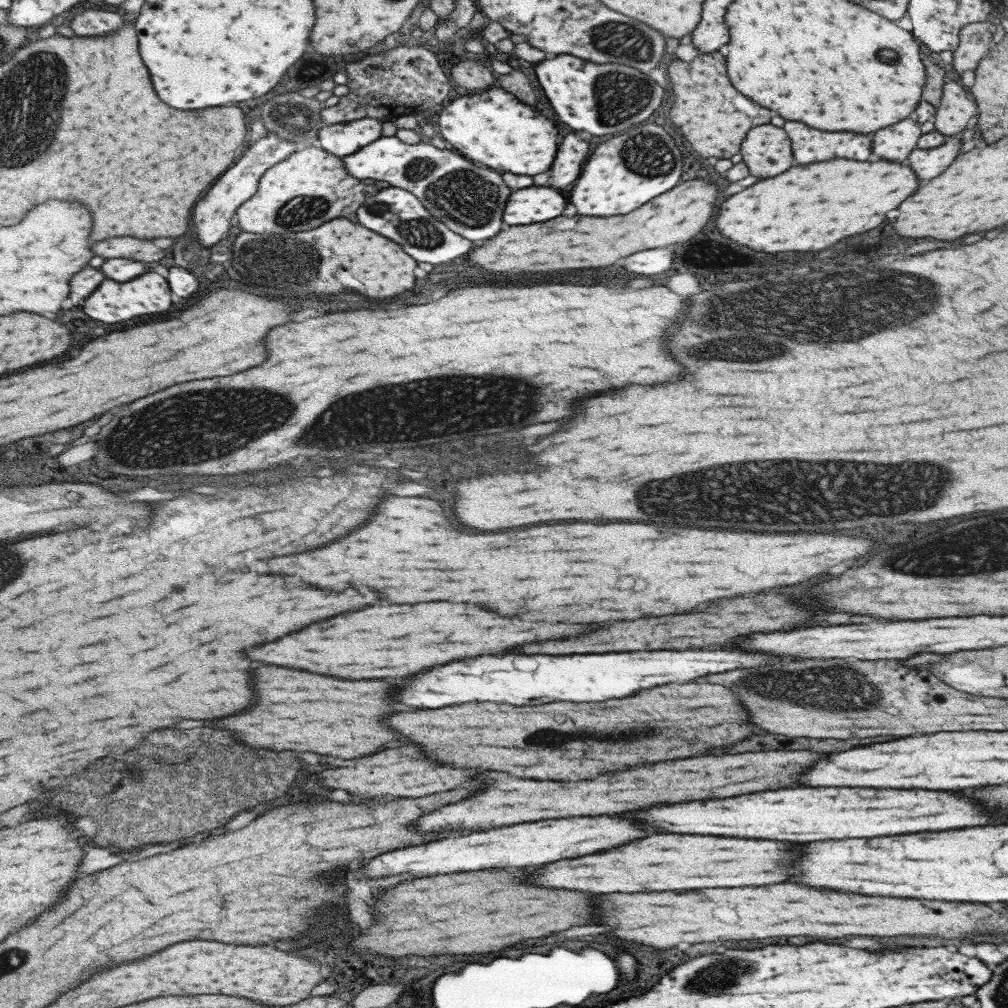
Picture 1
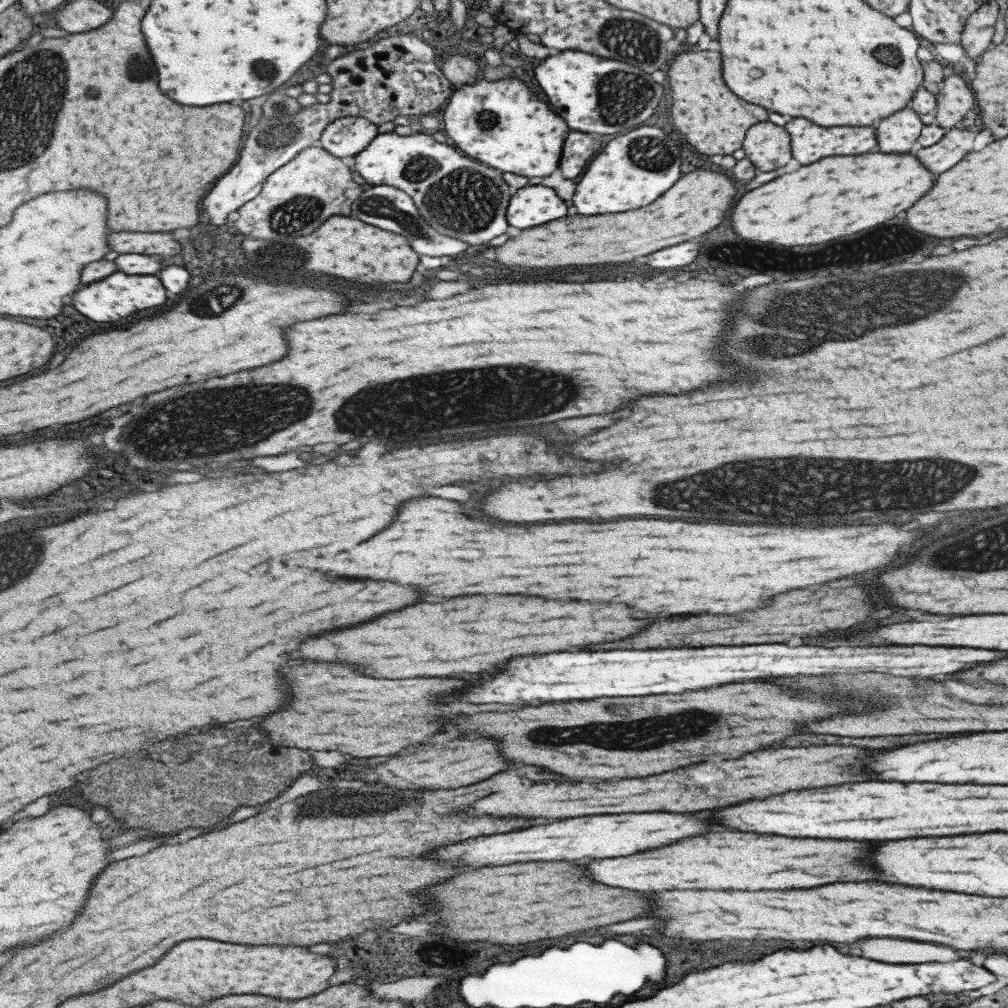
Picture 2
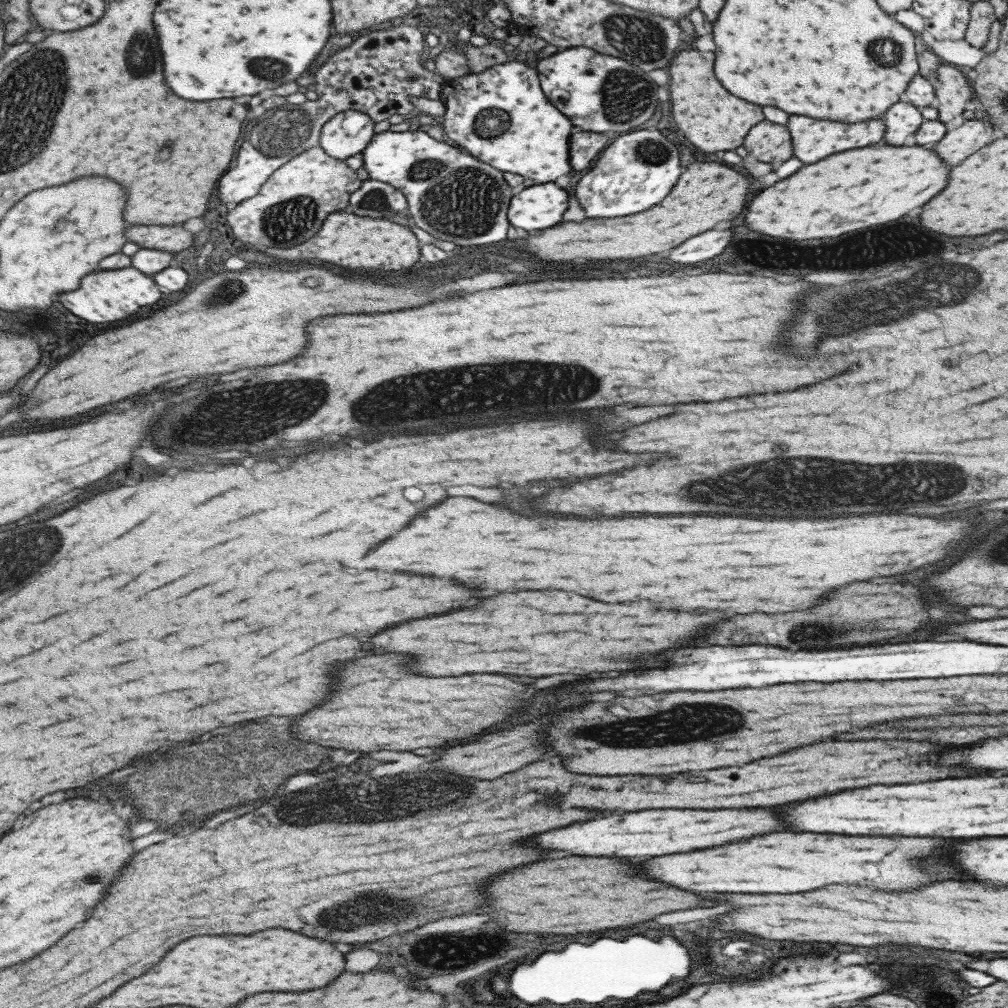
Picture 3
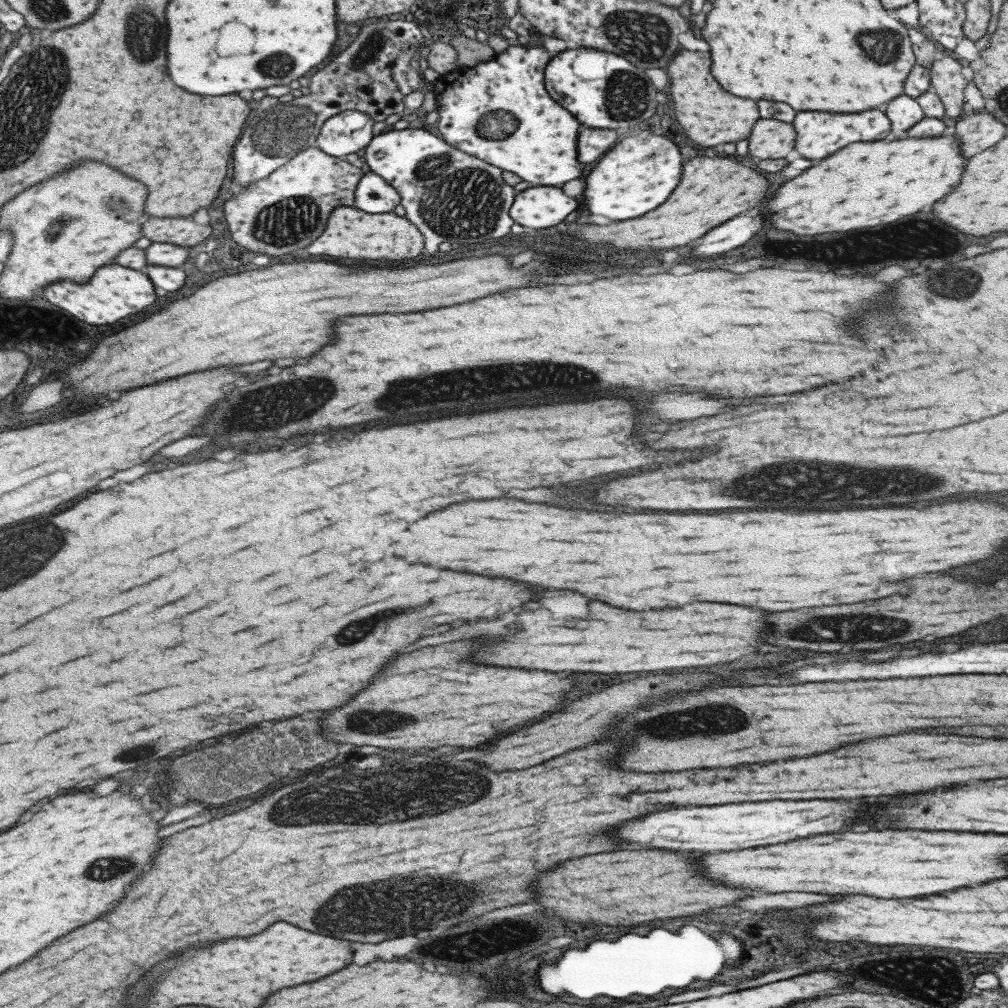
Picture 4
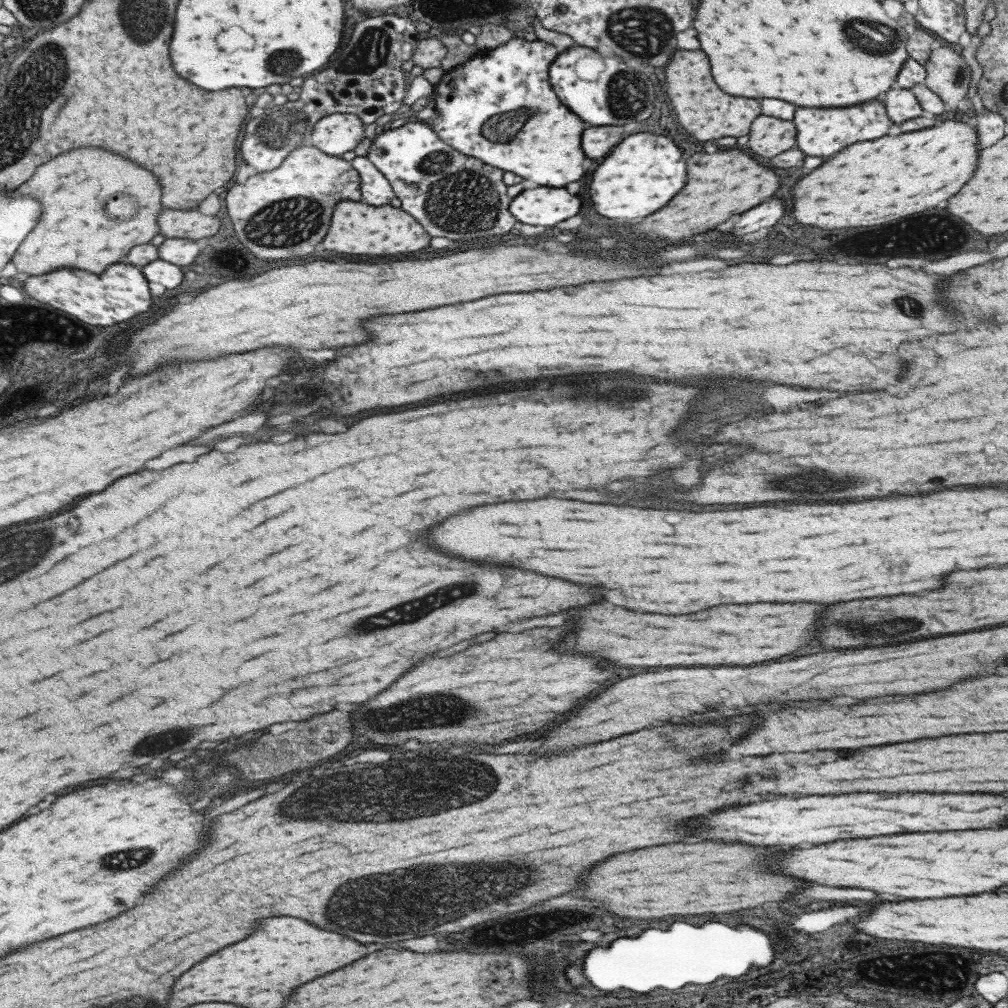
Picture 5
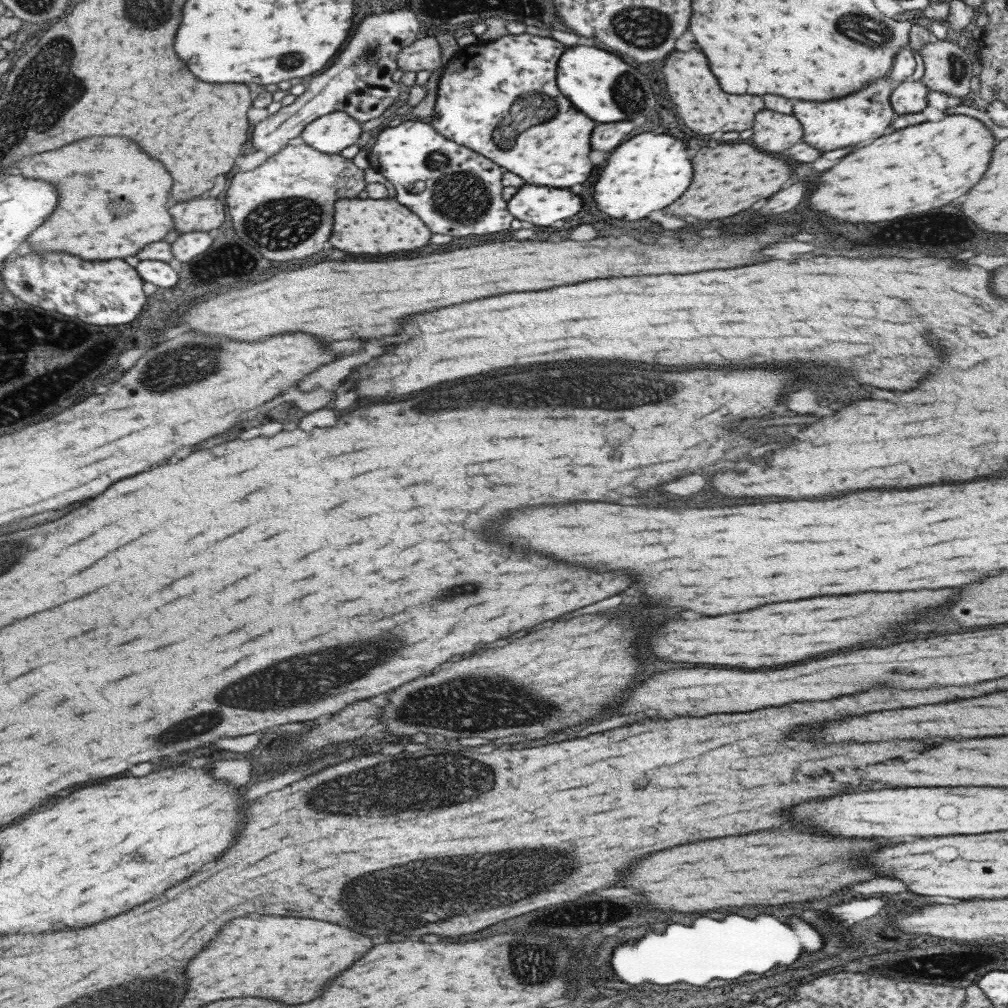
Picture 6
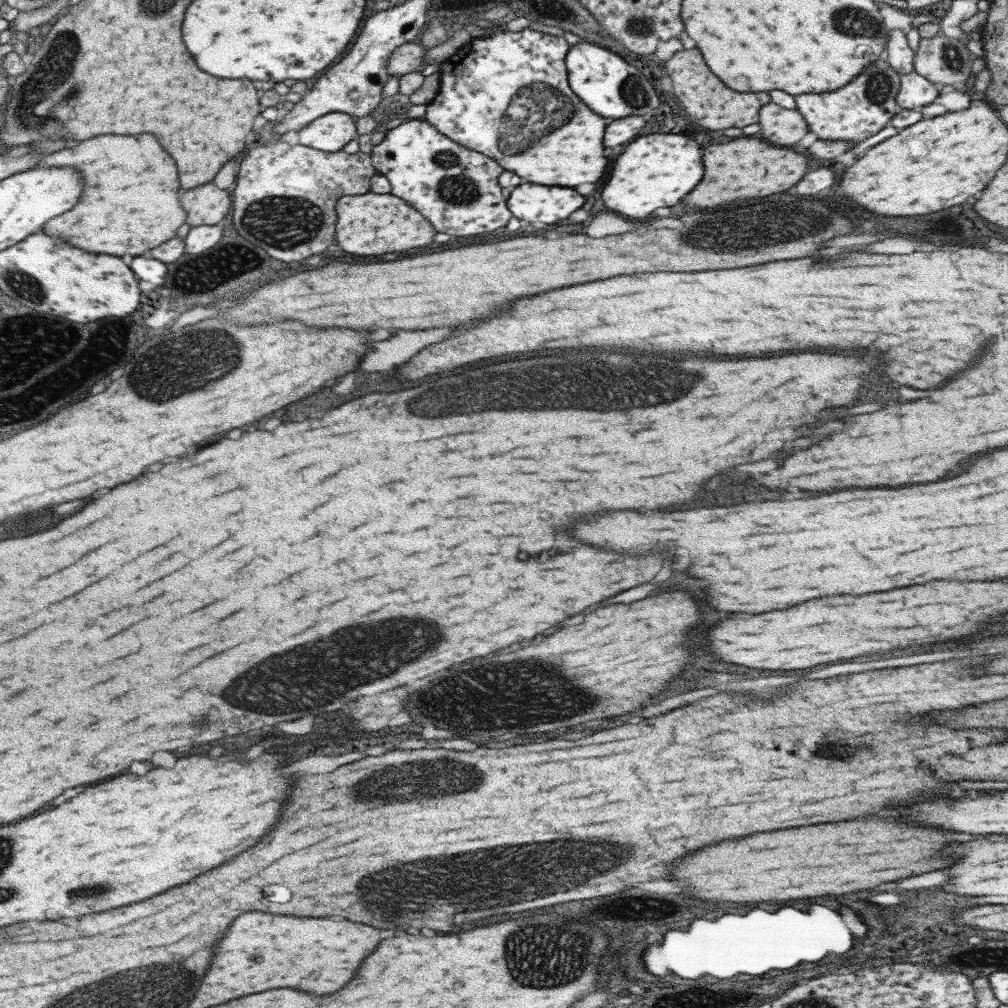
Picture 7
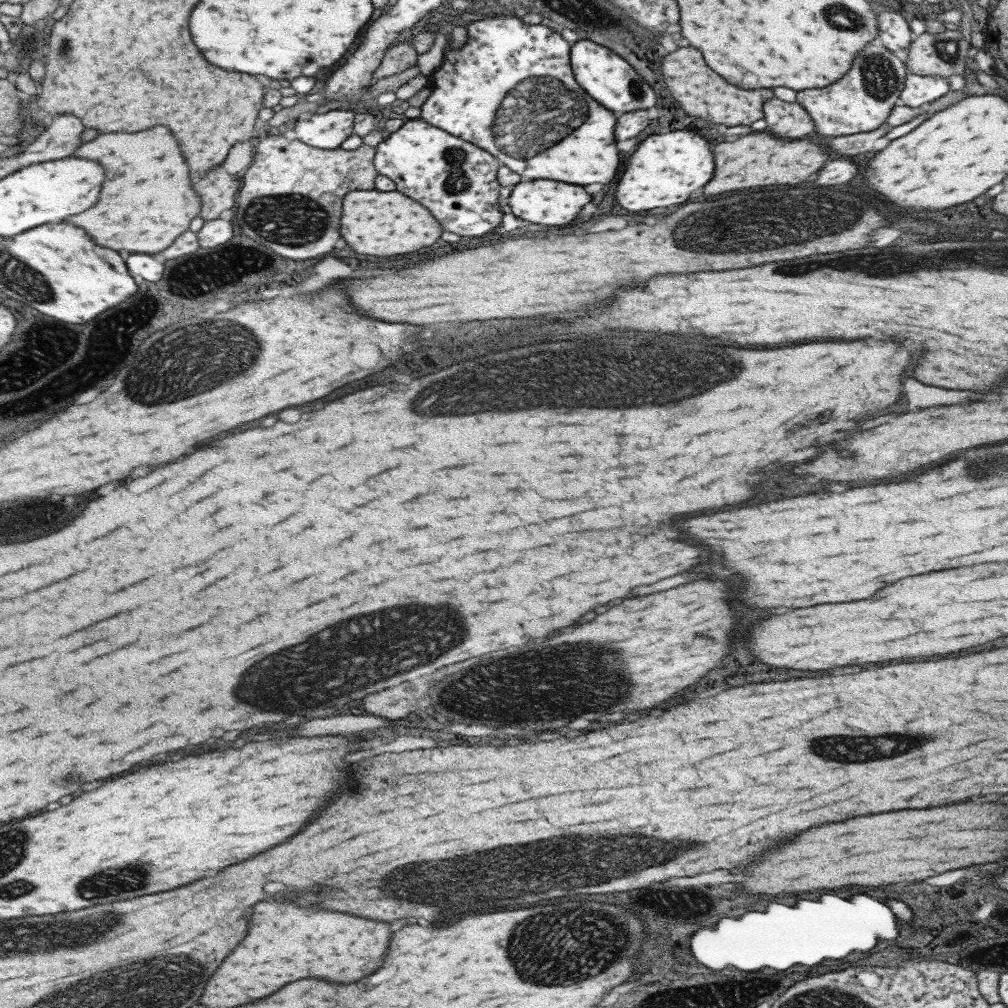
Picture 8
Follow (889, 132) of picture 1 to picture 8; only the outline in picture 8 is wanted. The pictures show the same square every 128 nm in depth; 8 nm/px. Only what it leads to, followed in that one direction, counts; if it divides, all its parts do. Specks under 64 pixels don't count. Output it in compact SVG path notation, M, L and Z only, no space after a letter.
M911 72L905 75L904 85L899 95L899 102L909 108L937 100L949 90L947 77L919 76Z

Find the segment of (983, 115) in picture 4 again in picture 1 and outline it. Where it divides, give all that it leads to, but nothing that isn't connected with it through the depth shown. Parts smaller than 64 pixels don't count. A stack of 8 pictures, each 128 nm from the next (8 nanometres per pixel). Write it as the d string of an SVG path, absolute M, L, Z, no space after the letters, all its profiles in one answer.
M951 136L950 140L943 142L937 148L927 148L927 150L913 150L907 156L907 166L915 172L919 180L929 180L937 174L941 174L957 156L959 150L958 136Z

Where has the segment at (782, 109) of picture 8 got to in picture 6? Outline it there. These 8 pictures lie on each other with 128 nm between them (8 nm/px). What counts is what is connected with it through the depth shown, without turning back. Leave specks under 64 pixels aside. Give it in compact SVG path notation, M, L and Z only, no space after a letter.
M761 110L753 120L751 144L763 152L779 152L791 148L801 138L801 128L793 116Z

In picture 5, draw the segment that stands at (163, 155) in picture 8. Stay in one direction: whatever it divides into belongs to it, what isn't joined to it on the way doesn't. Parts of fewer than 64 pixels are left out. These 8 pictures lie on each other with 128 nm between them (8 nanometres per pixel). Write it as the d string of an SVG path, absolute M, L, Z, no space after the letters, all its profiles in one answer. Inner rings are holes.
M75 148L71 152L55 156L55 160L49 160L41 166L35 168L33 176L25 180L13 192L11 196L31 196L33 200L39 202L39 219L37 224L25 235L25 238L15 249L11 257L11 264L15 266L17 274L27 274L27 276L39 276L47 274L59 268L75 268L75 270L85 270L91 274L103 272L109 264L119 262L121 256L127 254L129 248L137 244L145 244L151 236L157 235L155 218L159 212L159 184L151 176L151 172L139 168L137 164L127 162L121 156L109 154L99 148ZM117 194L127 194L129 200L133 202L133 214L125 216L109 216L105 212L105 204L109 198Z

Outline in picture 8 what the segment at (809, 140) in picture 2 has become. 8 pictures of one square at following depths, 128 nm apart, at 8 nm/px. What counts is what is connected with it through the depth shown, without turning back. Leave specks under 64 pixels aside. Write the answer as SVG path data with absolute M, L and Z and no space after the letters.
M877 40L865 44L863 49L837 82L825 88L797 92L797 104L811 116L817 134L849 136L855 132L871 132L885 124L891 108L901 104L899 95L907 74L904 64Z

